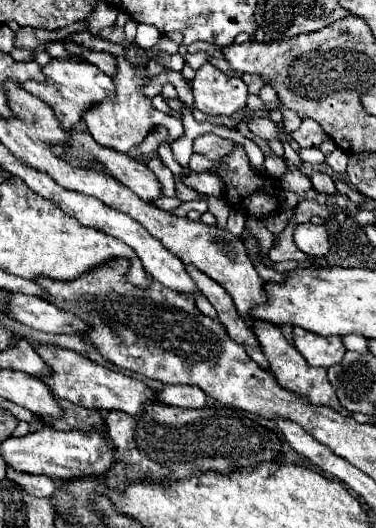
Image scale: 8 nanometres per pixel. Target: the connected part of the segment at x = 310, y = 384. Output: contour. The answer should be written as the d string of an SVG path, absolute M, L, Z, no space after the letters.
M257 321L255 327L253 327L259 343L261 343L261 349L271 365L271 373L275 375L275 379L279 379L279 383L283 383L285 389L293 391L293 393L299 393L303 397L307 397L309 403L313 405L327 405L327 407L333 407L337 411L343 411L341 409L341 403L337 399L337 395L333 393L333 387L327 379L327 371L323 367L313 367L305 361L305 357L301 357L301 353L289 345L281 333L279 327L273 327L271 323L265 323L265 321Z

